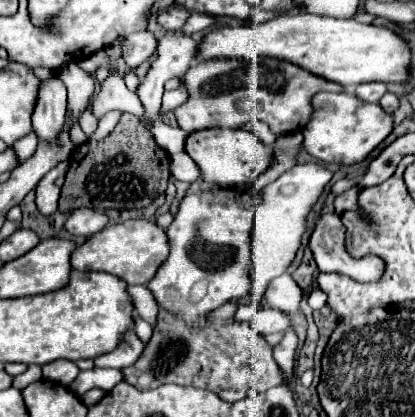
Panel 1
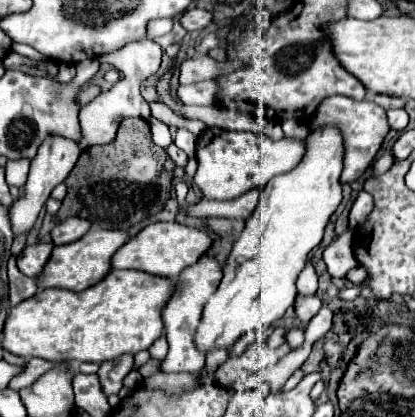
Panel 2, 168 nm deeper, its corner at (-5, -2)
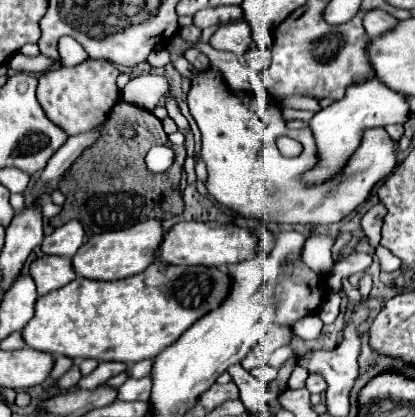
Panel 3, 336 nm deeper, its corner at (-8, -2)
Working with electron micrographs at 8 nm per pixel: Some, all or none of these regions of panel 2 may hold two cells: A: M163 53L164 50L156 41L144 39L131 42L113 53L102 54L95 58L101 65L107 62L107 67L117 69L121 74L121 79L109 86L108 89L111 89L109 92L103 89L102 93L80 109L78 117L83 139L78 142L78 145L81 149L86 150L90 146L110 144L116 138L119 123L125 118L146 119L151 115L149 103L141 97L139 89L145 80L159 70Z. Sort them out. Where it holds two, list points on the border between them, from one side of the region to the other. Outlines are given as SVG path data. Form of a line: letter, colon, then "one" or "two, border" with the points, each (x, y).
A: one

